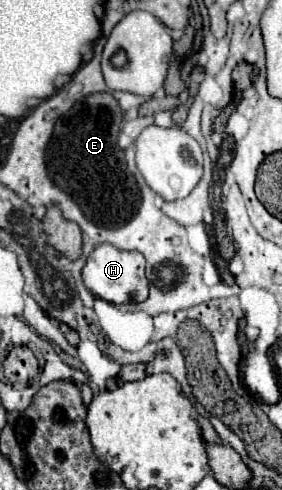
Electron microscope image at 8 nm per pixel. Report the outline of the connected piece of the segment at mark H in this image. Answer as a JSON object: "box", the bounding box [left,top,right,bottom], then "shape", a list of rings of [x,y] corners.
{"box":[83,244,147,304],"shape":[[[99,244],[87,258],[83,268],[85,286],[97,296],[113,304],[143,302],[147,298],[147,278],[145,278],[145,258],[135,250],[119,250],[113,244]]]}

